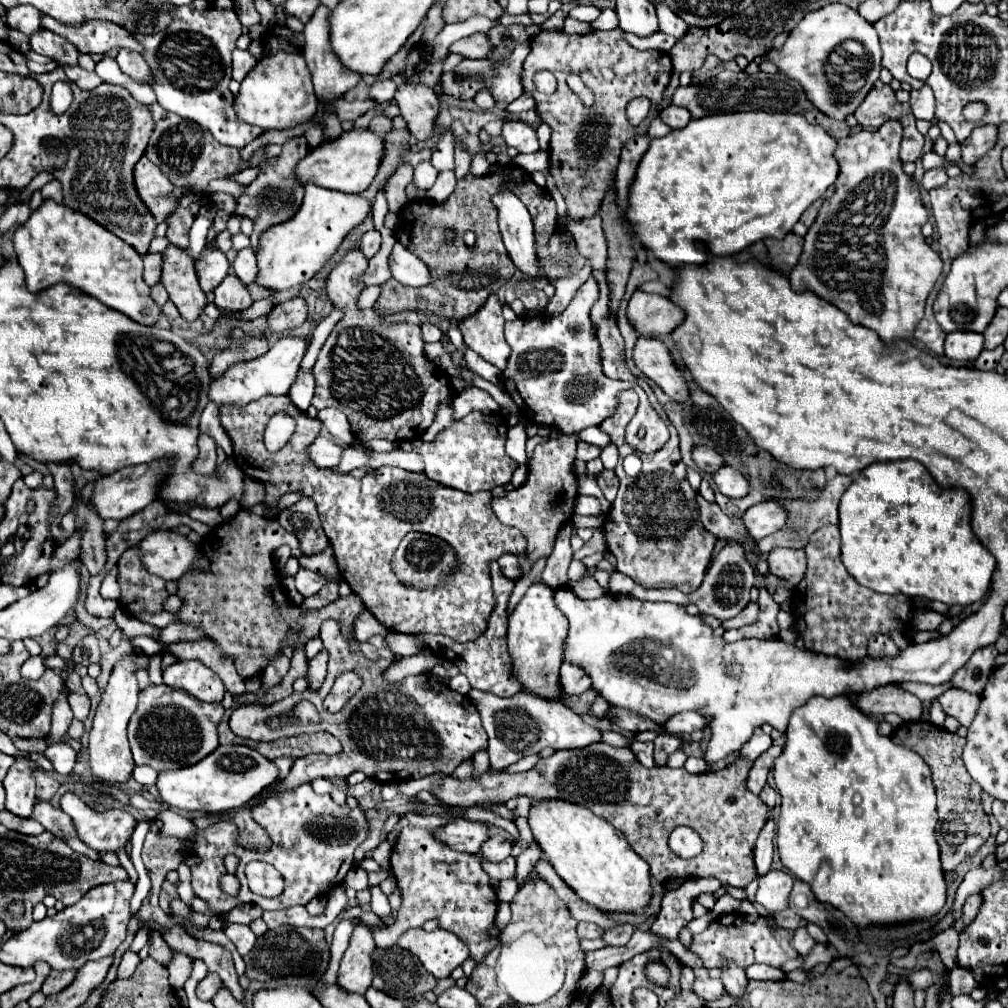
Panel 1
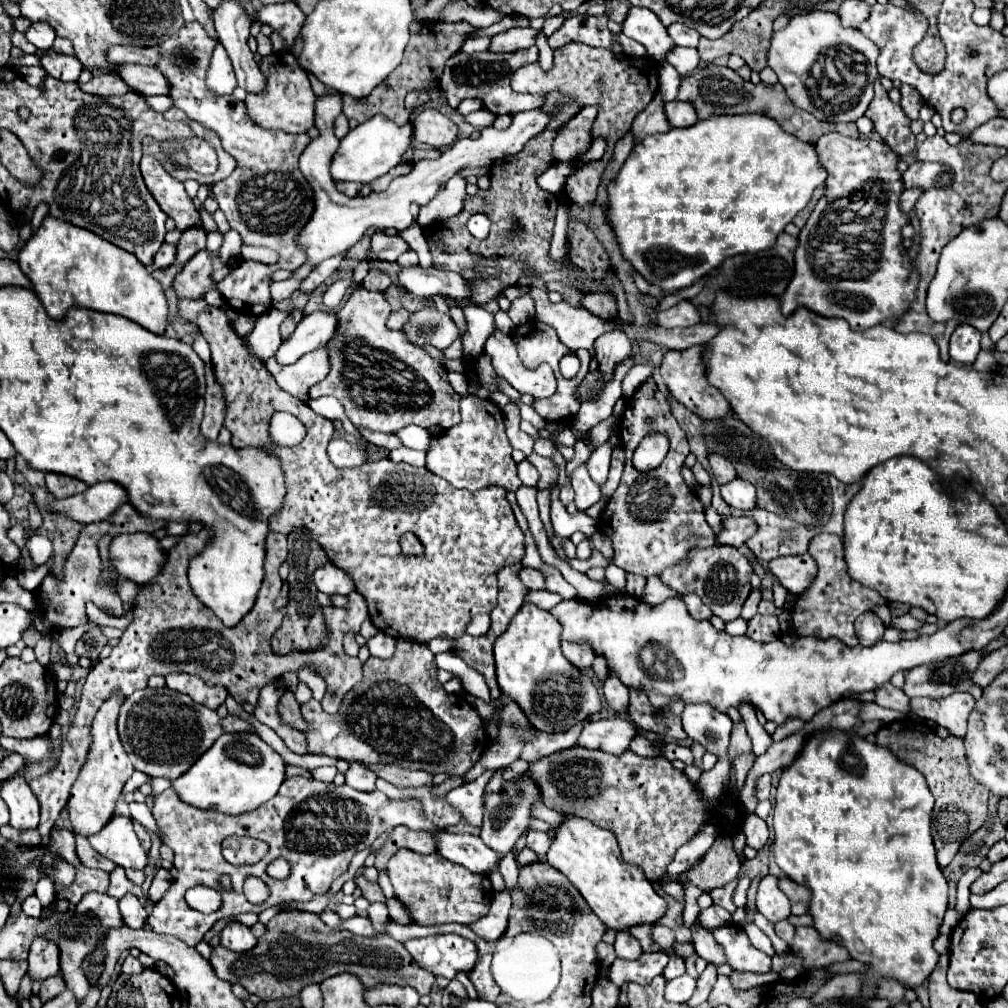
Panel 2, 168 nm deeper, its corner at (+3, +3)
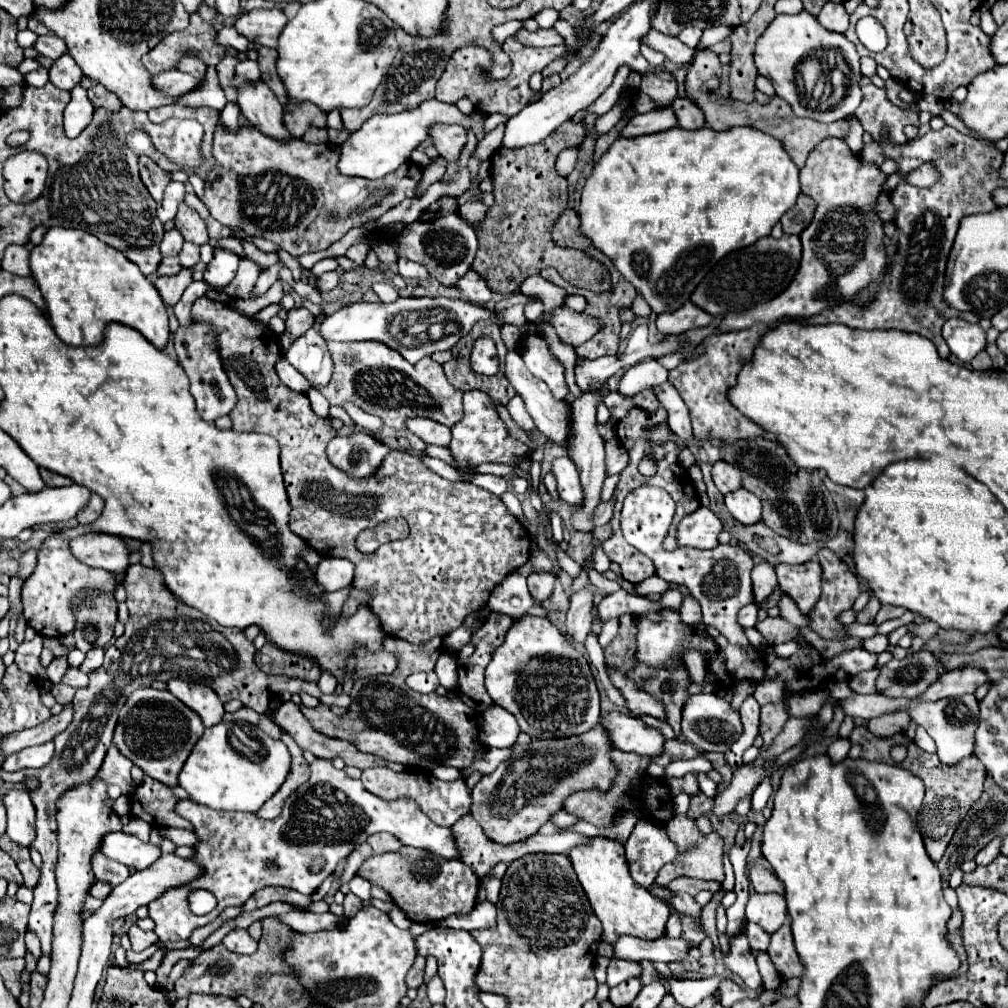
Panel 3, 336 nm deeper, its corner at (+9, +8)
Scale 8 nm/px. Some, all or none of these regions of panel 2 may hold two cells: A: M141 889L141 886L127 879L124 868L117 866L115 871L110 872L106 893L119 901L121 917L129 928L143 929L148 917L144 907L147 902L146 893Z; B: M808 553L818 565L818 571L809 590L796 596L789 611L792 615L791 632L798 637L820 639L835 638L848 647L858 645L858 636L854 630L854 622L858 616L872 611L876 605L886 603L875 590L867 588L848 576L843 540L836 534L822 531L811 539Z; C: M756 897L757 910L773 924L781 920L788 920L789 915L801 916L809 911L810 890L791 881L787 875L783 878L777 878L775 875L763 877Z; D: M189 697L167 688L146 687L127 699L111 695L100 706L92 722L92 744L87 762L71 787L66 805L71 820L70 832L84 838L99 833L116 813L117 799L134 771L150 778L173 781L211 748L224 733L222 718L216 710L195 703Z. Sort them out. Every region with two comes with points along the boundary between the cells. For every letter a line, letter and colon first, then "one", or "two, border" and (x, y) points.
A: two, border (118, 900), (126, 893), (131, 893), (144, 905)
B: one
C: two, border (778, 878), (777, 885), (788, 899), (792, 914)
D: two, border (124, 699), (117, 714), (117, 734), (134, 770)

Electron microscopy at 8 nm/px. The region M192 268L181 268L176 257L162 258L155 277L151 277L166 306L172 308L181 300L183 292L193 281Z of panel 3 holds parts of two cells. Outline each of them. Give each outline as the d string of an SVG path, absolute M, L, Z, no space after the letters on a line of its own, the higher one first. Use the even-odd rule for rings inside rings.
M166 257L162 258L161 263L157 267L157 272L155 276L168 276L179 273L181 271L181 264L176 257Z
M182 268L179 273L173 275L151 277L167 307L172 308L181 300L187 286L194 281L193 272L192 268Z

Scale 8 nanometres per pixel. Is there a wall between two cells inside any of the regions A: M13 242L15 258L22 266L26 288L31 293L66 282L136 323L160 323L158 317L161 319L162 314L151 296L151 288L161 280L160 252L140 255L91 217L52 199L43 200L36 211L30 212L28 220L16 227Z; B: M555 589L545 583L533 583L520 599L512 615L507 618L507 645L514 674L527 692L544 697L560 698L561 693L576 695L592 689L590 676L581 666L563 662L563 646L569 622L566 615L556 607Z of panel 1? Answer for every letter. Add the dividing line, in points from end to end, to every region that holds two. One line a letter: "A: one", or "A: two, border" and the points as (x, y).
A: two, border (143, 255), (142, 277), (143, 281), (150, 288)
B: two, border (563, 662), (558, 669), (558, 683), (562, 692)

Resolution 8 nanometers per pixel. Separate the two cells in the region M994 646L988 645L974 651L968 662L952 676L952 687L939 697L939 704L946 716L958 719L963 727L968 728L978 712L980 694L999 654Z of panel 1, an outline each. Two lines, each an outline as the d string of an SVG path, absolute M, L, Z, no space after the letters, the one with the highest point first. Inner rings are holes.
M995 645L981 647L974 651L968 662L952 676L951 685L954 688L965 689L966 692L981 694L985 689L991 668L998 658Z
M954 686L939 697L939 704L942 705L946 716L958 719L960 725L967 728L972 724L980 703L980 694L966 692L965 689L954 688Z

